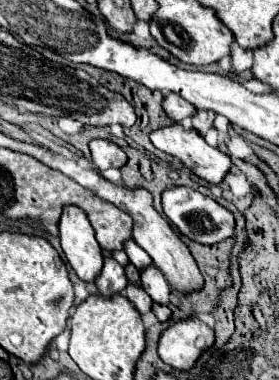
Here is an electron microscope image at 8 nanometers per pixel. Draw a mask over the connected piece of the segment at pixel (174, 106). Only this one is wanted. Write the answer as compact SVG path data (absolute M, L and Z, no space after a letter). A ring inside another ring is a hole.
M166 93L162 99L162 109L166 111L166 115L170 119L174 119L176 123L180 123L184 117L190 117L194 113L194 107L190 103L186 103L180 95L176 93Z

